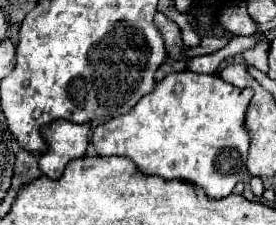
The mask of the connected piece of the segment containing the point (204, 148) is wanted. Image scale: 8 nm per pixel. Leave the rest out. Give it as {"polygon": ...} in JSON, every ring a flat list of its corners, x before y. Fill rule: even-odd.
{"polygon":[[189,70,173,72,155,84,153,92,145,94,127,114,107,120,93,130,91,144,99,156,125,156,135,162,137,170,145,176,161,176,163,180,183,180,195,186,205,188,209,198,225,198,233,192,235,184,243,178,249,134,243,128,245,110,251,102,253,90,235,88,233,84,223,82,213,74,195,74],[179,80,183,84,183,94,173,94,173,82]]}

